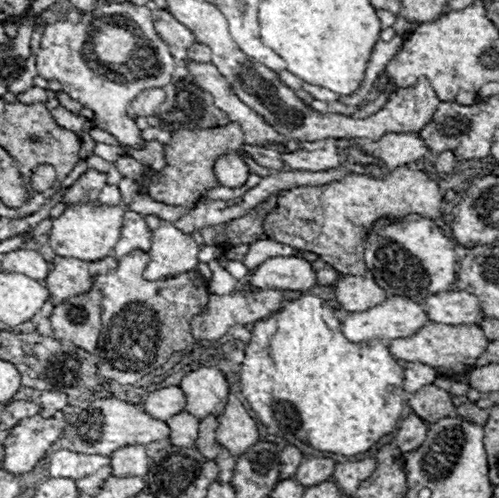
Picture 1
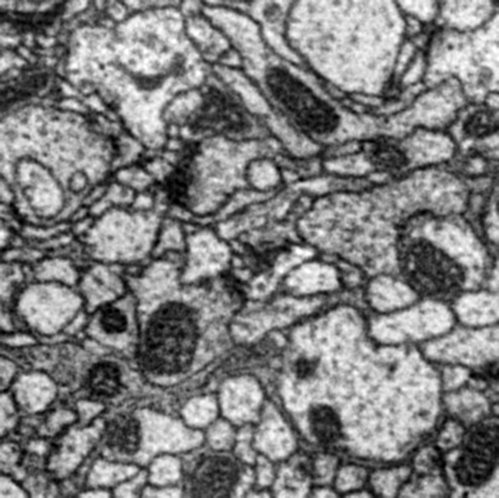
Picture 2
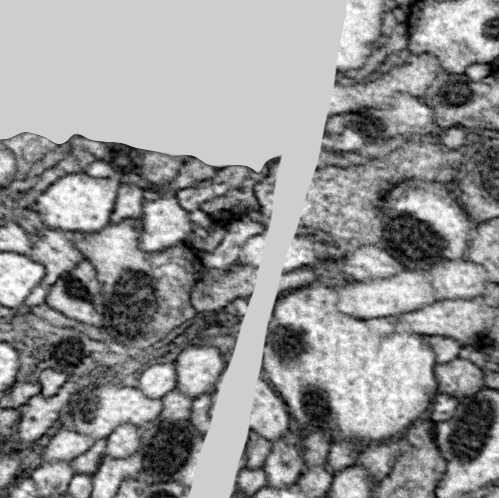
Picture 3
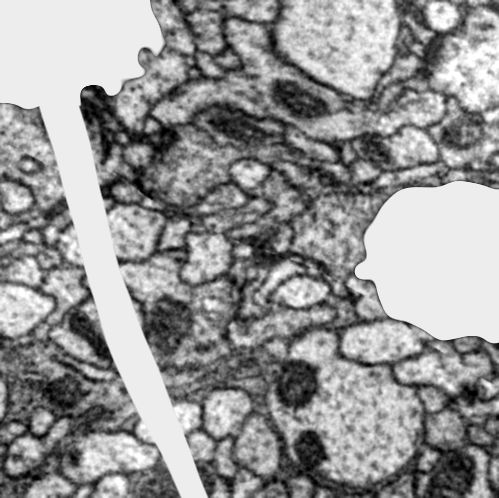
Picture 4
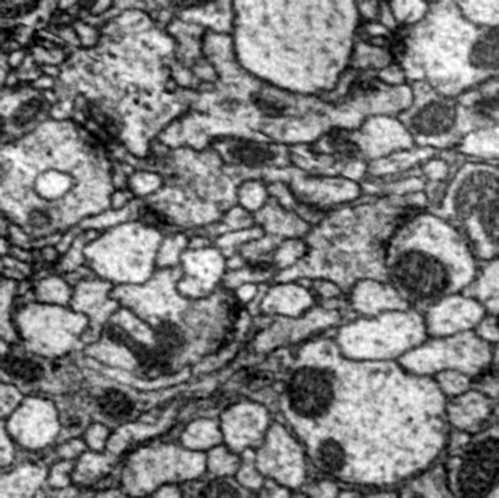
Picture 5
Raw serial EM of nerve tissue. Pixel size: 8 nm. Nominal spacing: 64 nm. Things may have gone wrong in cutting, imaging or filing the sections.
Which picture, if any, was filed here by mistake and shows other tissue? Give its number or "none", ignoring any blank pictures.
none

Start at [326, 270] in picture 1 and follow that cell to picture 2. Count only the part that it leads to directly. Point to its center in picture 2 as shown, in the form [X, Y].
[352, 278]

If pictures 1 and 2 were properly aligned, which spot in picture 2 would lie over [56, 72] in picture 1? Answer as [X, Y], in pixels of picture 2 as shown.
[89, 79]

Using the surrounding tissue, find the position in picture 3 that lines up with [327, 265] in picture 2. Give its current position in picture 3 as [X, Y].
[312, 238]

